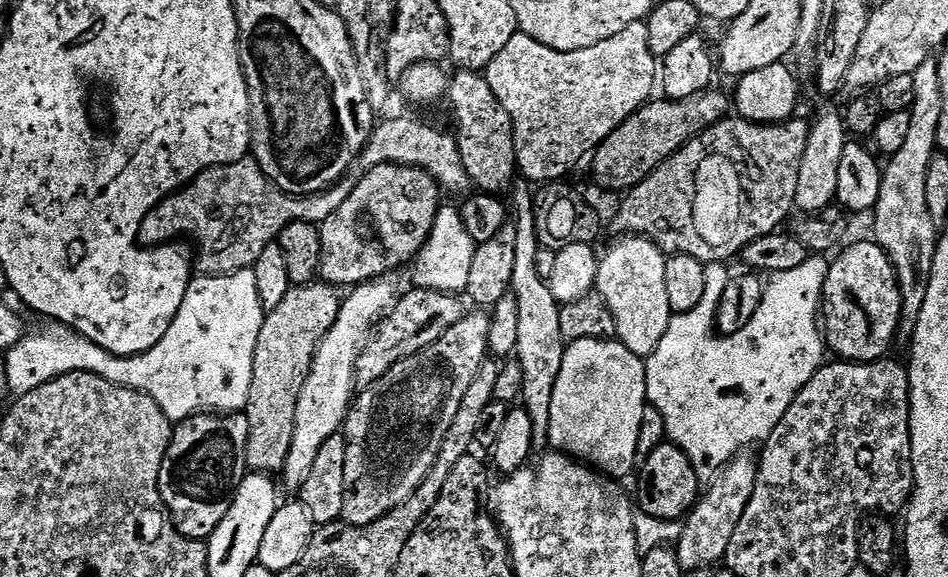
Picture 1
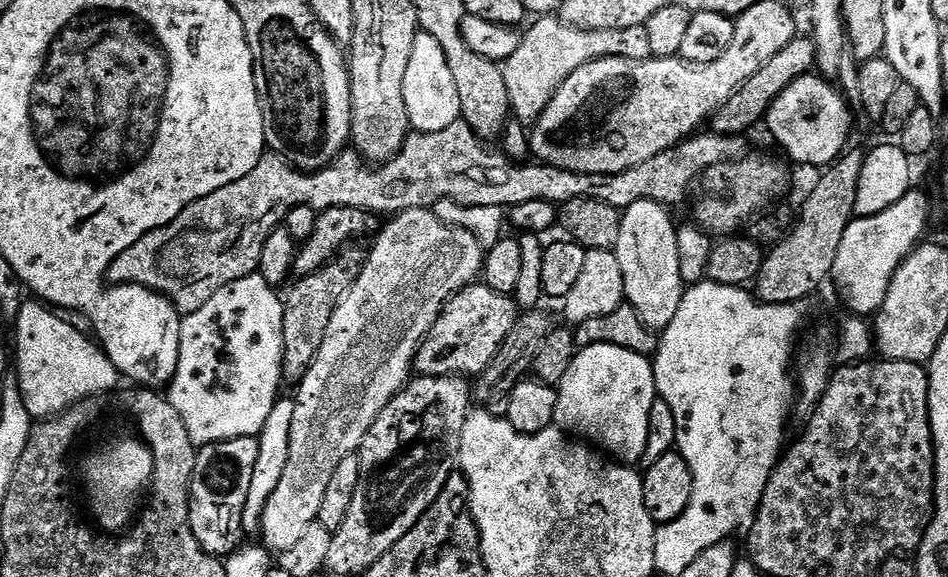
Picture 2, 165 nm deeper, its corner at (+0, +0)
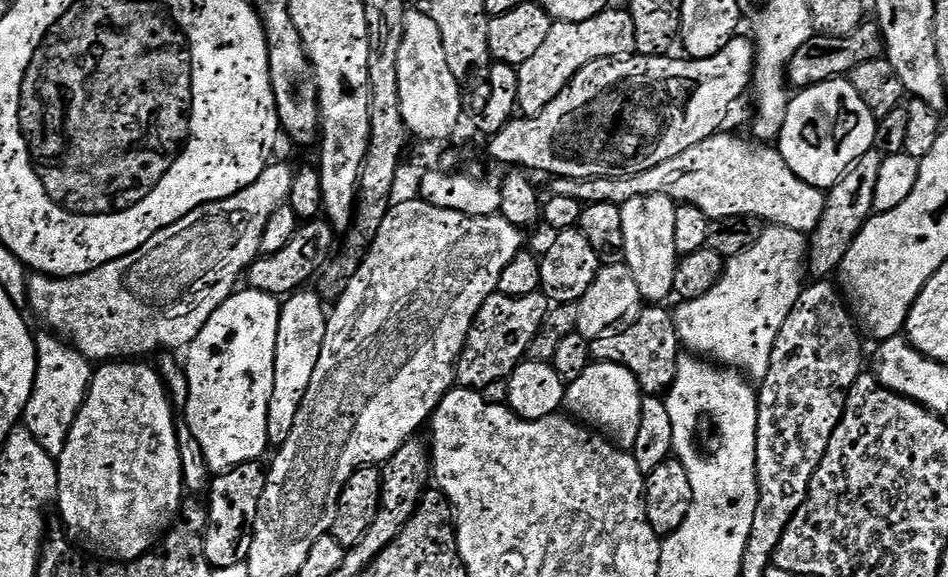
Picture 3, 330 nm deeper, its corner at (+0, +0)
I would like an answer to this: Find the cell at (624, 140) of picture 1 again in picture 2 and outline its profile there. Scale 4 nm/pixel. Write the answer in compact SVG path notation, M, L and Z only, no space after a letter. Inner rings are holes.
M797 35L796 39L790 41L786 46L782 46L782 50L778 50L778 54L774 54L774 58L770 58L770 62L766 62L766 66L762 66L762 70L758 70L758 74L754 74L754 78L747 80L712 115L711 131L717 136L743 137L744 132L750 131L759 120L761 123L767 117L768 108L774 102L774 98L778 98L778 94L782 94L782 90L786 90L786 86L790 86L790 82L809 75L815 67L816 47L814 42L807 35Z

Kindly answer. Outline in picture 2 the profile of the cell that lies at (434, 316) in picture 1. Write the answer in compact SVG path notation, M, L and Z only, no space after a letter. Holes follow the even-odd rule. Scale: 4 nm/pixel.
M483 282L469 284L444 305L434 326L420 343L415 371L422 376L480 376L493 361L517 317L518 307L512 296L498 294Z

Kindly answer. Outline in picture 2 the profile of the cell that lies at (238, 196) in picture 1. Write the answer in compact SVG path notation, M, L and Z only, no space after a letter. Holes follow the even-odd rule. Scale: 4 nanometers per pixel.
M457 122L446 126L446 130L438 130L437 132L418 132L413 131L406 138L406 142L402 146L400 153L394 159L379 165L378 170L373 170L362 159L359 152L355 150L345 150L340 153L340 157L336 159L334 164L329 164L327 168L320 168L317 172L302 172L292 167L291 164L275 154L265 154L258 162L258 166L254 166L254 170L250 170L250 174L246 174L246 178L238 178L238 182L230 182L230 186L222 186L222 190L214 190L214 194L206 194L206 198L202 198L198 202L194 202L190 206L186 206L186 210L182 210L182 214L178 214L178 218L174 218L174 222L170 222L166 226L156 228L153 232L148 232L138 242L134 242L134 246L130 246L126 250L122 250L122 254L118 254L118 258L114 258L114 262L108 267L107 279L113 285L118 284L140 284L143 288L149 288L150 291L159 294L161 297L167 299L168 303L175 306L177 312L187 314L194 310L202 310L202 306L206 306L206 302L210 302L210 298L214 298L214 294L218 294L218 290L222 290L226 286L230 286L230 282L238 282L238 278L246 278L253 275L259 266L259 259L262 258L263 244L270 234L277 228L285 223L287 215L296 207L310 207L317 214L324 211L326 208L360 208L364 212L373 214L381 214L380 212L388 212L387 214L395 214L398 212L405 212L411 208L426 208L431 209L440 200L453 200L459 204L466 206L498 206L504 208L513 204L522 204L530 202L531 200L548 200L549 203L559 206L565 204L567 200L577 200L578 198L594 198L606 202L610 206L619 208L621 210L630 207L634 202L642 202L643 200L653 200L665 206L673 206L672 204L680 204L688 196L688 191L692 188L692 183L699 181L708 169L716 164L723 164L729 160L735 160L741 155L740 143L741 137L738 136L717 136L715 134L696 134L687 140L683 140L681 144L675 144L670 150L666 150L662 154L658 154L658 158L650 158L650 162L642 162L642 166L634 166L625 172L619 172L613 176L591 176L590 174L578 174L577 172L567 172L561 168L552 168L549 164L532 163L528 162L521 166L519 163L513 162L507 156L501 154L499 151L491 152L489 145L485 141L476 137L474 132L470 130L468 124Z

